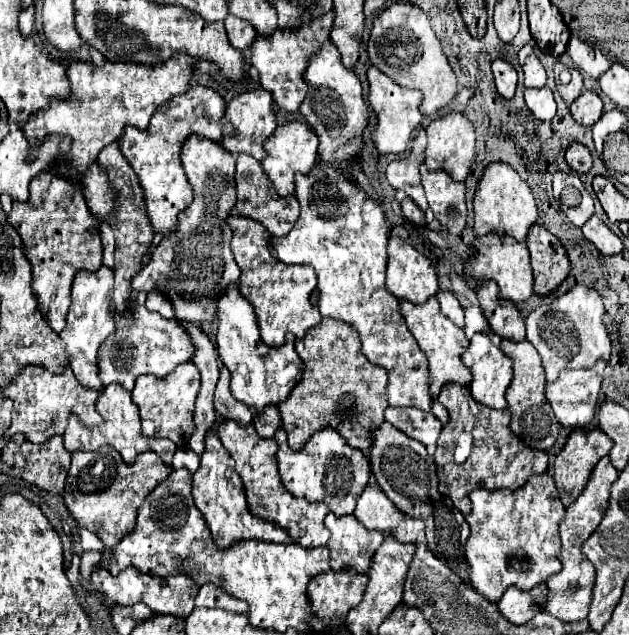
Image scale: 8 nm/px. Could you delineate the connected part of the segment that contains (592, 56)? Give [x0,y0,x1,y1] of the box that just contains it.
[566,36,610,78]

